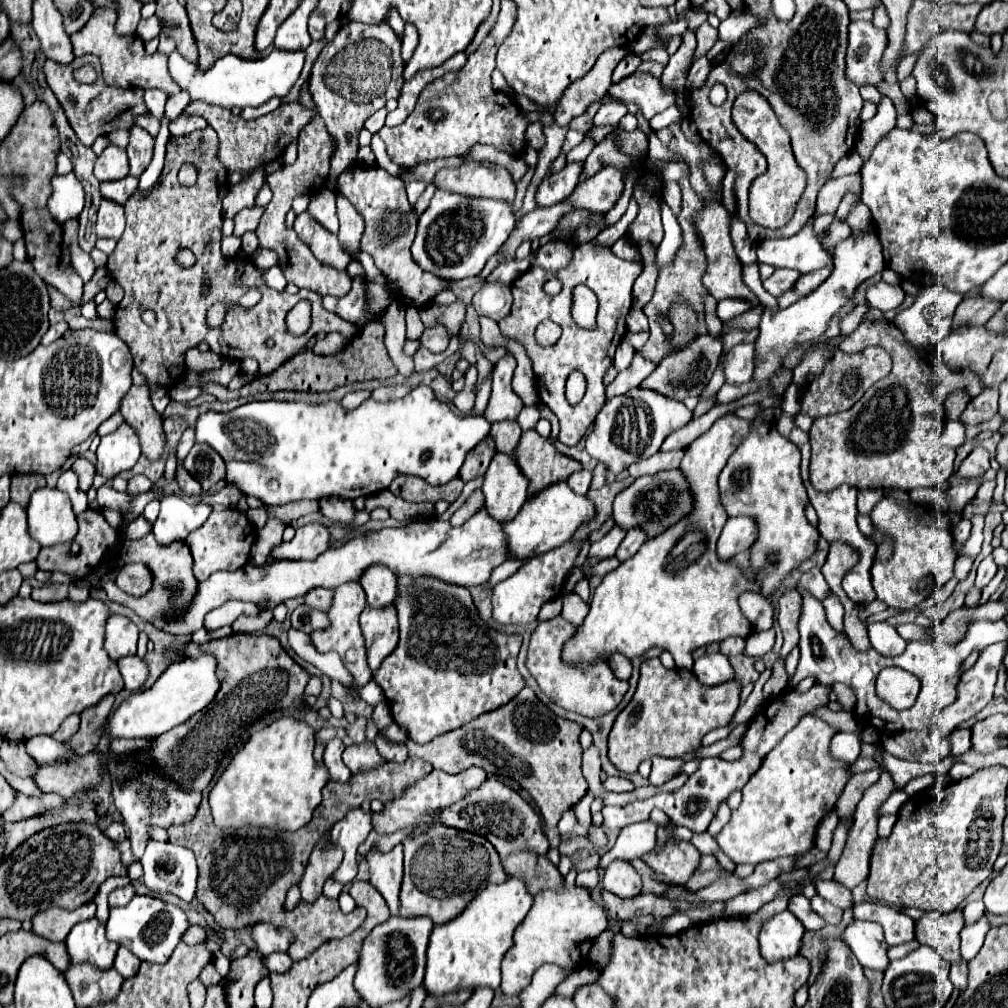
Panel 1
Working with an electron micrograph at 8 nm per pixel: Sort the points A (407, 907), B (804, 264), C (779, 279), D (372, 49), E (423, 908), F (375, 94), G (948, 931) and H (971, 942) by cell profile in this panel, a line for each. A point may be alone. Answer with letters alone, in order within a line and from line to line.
A E
B
C
D F
G
H

